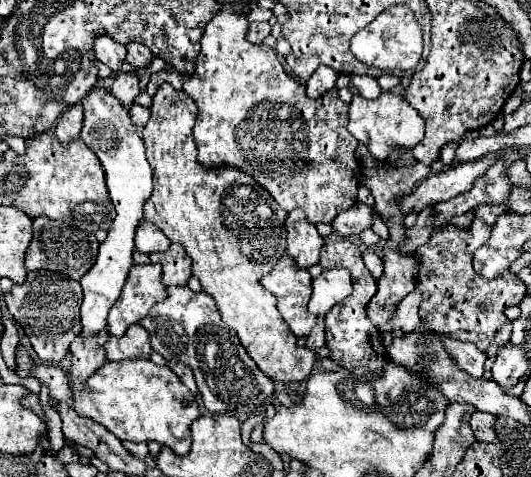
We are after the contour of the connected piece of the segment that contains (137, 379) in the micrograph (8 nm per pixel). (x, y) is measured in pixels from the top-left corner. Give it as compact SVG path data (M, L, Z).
M105 361L85 383L71 383L73 409L81 417L89 417L111 431L121 441L157 441L173 449L175 455L185 455L191 447L189 425L199 417L197 401L181 379L169 369L153 361Z

